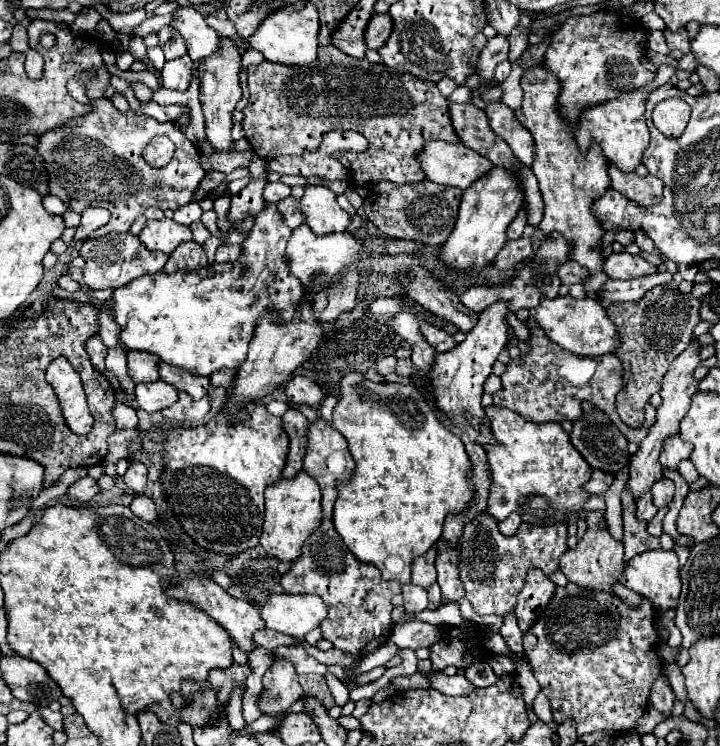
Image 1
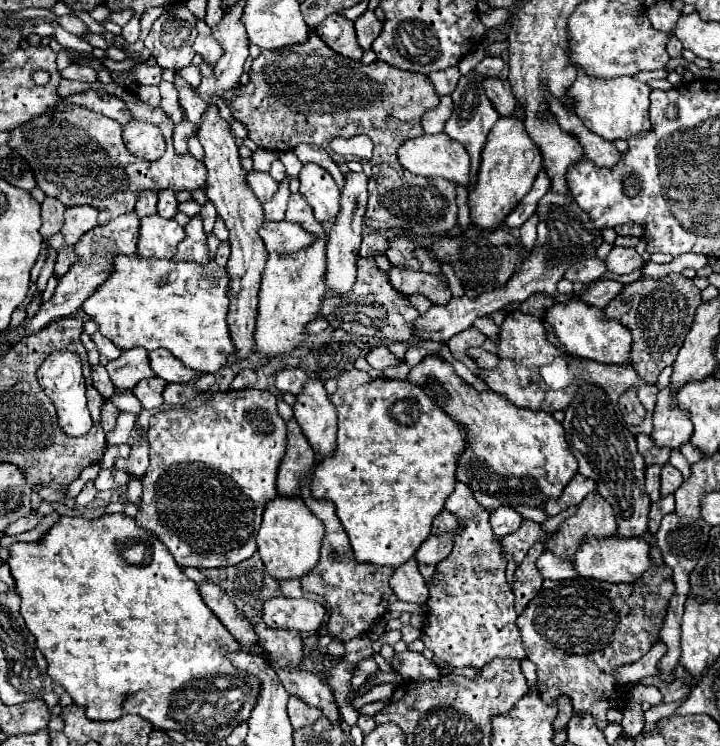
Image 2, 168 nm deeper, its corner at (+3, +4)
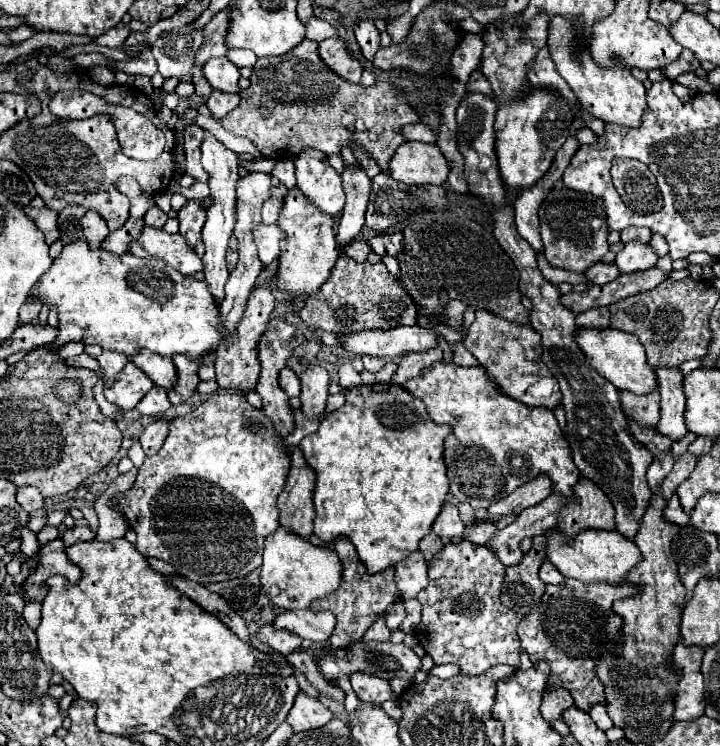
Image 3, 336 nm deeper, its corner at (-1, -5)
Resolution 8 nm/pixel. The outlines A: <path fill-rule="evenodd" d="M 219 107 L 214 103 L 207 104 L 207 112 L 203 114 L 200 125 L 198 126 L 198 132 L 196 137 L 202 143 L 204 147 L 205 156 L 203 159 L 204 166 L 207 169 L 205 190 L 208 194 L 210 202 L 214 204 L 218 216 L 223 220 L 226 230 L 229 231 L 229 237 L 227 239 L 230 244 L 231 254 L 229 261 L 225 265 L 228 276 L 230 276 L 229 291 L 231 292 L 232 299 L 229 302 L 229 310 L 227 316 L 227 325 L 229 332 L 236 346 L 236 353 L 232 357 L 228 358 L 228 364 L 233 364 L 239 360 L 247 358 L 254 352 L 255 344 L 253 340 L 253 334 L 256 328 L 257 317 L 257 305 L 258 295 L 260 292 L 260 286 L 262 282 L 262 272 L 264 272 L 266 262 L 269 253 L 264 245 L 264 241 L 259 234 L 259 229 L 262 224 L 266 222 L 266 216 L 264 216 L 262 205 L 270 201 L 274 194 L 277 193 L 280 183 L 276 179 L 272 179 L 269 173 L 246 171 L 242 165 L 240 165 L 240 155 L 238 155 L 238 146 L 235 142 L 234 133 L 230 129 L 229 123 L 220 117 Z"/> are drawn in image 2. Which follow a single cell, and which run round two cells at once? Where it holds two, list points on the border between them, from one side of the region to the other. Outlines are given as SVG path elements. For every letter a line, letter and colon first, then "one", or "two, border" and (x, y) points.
A: two, border (249, 171), (244, 179), (251, 191), (262, 203)

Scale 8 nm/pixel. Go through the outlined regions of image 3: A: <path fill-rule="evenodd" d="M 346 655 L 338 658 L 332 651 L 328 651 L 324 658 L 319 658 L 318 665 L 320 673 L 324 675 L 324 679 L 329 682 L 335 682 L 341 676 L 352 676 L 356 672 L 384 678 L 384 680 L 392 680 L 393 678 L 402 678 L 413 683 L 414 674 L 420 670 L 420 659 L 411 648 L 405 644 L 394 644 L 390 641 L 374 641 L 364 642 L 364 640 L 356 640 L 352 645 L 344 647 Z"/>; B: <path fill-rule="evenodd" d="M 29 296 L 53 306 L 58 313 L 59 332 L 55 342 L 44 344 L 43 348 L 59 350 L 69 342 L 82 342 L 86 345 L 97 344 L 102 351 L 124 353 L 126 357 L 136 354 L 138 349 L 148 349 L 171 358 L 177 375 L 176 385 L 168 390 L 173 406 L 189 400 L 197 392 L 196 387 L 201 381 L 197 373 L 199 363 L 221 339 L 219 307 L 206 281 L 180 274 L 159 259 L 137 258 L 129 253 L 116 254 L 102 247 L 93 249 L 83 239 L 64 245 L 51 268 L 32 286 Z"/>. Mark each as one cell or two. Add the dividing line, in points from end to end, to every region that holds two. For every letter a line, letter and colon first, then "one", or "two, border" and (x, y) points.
A: one
B: two, border (171, 359), (177, 353), (181, 353), (199, 362)

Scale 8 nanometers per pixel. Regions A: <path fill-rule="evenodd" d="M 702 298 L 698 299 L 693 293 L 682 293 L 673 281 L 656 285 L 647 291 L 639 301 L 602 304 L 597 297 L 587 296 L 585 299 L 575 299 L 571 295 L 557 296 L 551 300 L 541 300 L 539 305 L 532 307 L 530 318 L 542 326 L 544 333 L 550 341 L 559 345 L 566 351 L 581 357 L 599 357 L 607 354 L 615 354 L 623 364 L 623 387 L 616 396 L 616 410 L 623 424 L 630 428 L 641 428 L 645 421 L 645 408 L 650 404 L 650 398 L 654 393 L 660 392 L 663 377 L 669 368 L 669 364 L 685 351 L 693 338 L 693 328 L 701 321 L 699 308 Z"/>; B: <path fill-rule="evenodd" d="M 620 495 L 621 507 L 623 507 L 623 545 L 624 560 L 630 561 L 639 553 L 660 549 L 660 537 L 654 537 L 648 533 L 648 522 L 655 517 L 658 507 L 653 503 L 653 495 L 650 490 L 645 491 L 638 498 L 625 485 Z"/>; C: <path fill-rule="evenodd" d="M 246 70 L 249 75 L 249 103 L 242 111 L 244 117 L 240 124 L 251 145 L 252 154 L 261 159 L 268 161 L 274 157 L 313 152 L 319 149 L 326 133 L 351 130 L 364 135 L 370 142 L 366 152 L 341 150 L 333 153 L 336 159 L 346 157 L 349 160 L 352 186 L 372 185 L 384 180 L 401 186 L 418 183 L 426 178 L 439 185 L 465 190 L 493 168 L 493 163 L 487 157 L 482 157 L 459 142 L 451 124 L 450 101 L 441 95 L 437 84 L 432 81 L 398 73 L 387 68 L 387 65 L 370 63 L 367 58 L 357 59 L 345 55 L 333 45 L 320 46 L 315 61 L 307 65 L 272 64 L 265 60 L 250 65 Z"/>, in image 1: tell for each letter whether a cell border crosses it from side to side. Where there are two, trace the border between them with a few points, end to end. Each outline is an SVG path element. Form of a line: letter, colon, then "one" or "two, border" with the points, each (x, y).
A: two, border (606, 305), (606, 316), (616, 328), (620, 341), (615, 353)
B: two, border (637, 498), (635, 513), (640, 519), (647, 522)
C: two, border (458, 142), (430, 139), (422, 147), (414, 159), (418, 163), (424, 177)

